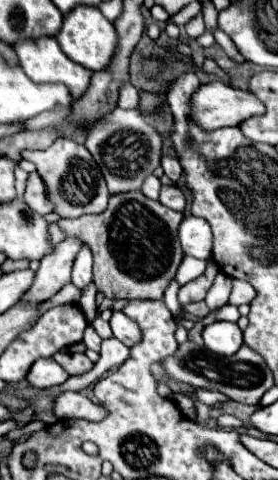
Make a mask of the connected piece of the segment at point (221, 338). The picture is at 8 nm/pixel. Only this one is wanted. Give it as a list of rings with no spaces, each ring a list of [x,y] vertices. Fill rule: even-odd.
[[[214,321],[202,329],[204,345],[218,353],[218,355],[234,355],[238,347],[242,345],[242,331],[236,323],[230,321]]]

